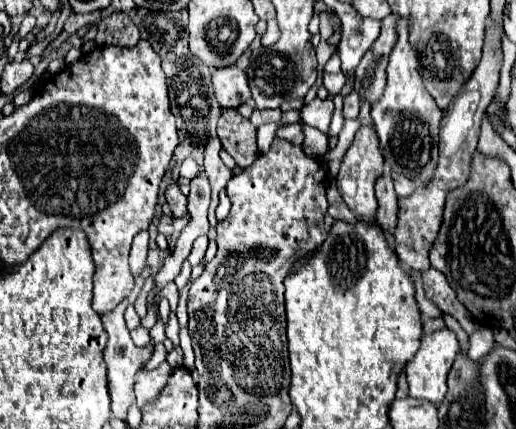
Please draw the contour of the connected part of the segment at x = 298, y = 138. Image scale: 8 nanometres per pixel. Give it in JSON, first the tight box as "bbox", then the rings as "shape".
{"bbox":[276,124,304,144],"shape":[[[290,124],[290,126],[284,126],[280,130],[276,130],[276,136],[278,138],[284,138],[292,144],[302,144],[304,142],[304,134],[302,134],[302,128],[300,124]]]}

